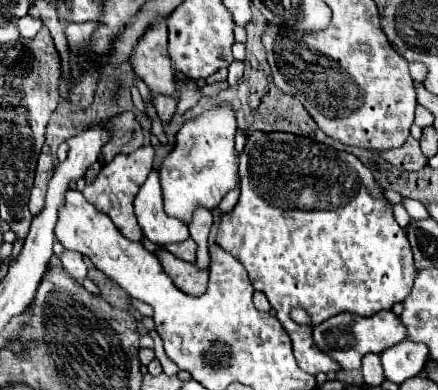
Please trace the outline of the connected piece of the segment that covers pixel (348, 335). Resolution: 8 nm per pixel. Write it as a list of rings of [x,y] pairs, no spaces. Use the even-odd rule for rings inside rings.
[[[379,311],[373,317],[359,317],[353,313],[339,313],[321,325],[313,327],[313,339],[317,347],[337,361],[343,369],[361,369],[361,359],[365,353],[381,353],[407,337],[407,327],[399,323],[393,311]]]

